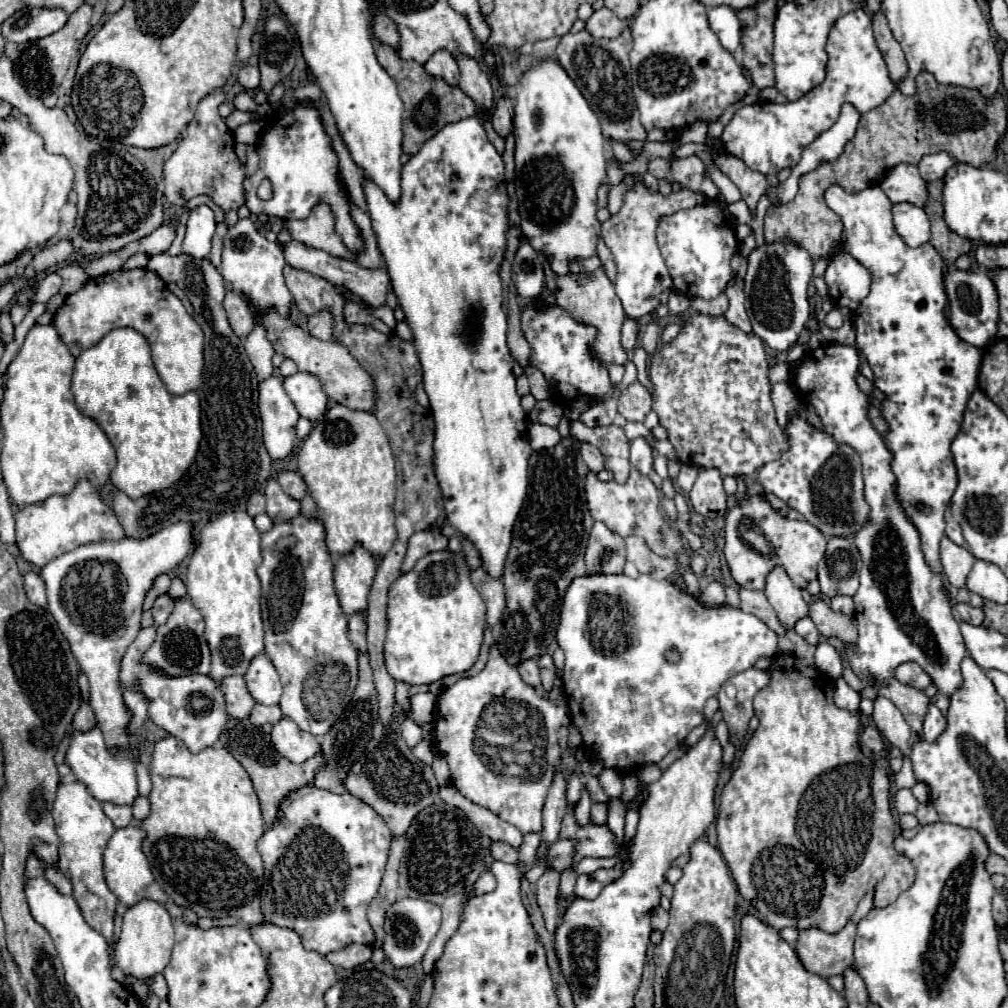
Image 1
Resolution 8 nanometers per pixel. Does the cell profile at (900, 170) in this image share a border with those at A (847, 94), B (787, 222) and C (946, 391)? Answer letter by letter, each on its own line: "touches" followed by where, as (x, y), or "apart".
A: apart
B: touches (894, 166)
C: touches (886, 194)

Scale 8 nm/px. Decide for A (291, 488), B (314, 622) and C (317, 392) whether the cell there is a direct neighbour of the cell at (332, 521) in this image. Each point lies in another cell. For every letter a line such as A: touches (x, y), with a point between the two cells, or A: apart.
A: touches (302, 478)
B: touches (324, 539)
C: touches (321, 415)

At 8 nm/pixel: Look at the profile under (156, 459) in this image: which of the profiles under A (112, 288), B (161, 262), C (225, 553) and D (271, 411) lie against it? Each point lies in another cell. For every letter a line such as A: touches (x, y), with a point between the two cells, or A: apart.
A: touches (150, 356)
B: touches (171, 484)
C: apart
D: apart

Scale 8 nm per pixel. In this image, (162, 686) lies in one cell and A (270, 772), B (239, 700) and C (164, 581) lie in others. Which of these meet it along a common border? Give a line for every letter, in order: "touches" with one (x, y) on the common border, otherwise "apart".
A: touches (222, 731)
B: touches (224, 699)
C: touches (156, 597)

